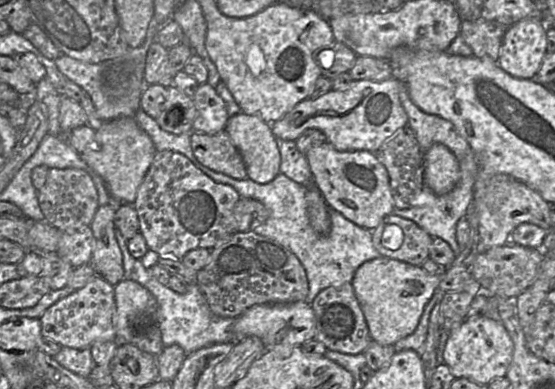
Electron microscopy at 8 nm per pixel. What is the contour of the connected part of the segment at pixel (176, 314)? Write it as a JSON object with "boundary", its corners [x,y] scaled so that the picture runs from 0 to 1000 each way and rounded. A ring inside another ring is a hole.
{"boundary":[[[211,586],[207,589],[207,607],[220,648],[223,686],[222,717],[249,725],[268,746],[283,774],[281,833],[290,848],[295,892],[319,884],[339,913],[384,884],[427,877],[420,856],[423,817],[387,810],[378,797],[355,730],[341,730],[333,753],[317,753],[279,717],[267,689],[256,676],[254,666],[245,666],[234,653],[229,635],[229,617]]]}

